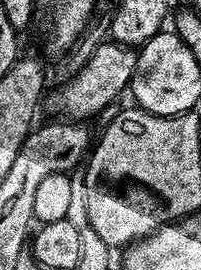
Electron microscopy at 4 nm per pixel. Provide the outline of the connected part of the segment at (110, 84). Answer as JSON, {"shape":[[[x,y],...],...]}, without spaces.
{"shape":[[[104,41],[88,57],[86,63],[74,72],[75,76],[64,87],[59,87],[52,95],[50,92],[46,96],[46,106],[47,103],[51,106],[52,116],[63,116],[71,121],[87,121],[90,115],[105,110],[122,91],[124,94],[130,88],[136,65],[137,51],[134,46]]]}

